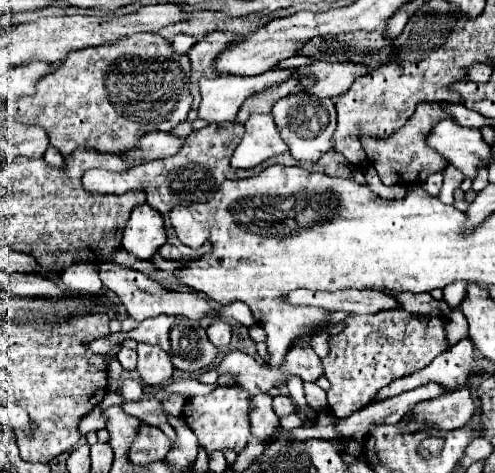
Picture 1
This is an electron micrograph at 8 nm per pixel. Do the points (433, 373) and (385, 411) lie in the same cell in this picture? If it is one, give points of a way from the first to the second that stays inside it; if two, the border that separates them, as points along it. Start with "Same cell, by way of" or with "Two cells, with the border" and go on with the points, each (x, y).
Two cells, with the border (370, 403), (387, 401), (393, 396), (398, 396), (403, 392), (408, 392), (428, 384), (441, 385), (444, 386), (444, 389), (449, 389), (450, 391)

